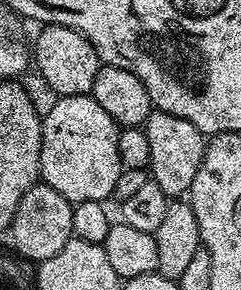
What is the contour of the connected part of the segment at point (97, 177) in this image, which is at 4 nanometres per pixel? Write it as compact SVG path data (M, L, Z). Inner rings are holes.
M89 94L64 96L53 102L55 104L47 112L45 109L42 116L41 183L52 186L52 190L64 194L64 198L68 198L74 204L89 200L109 201L114 194L116 178L120 178L123 170L118 149L119 124L114 121L112 114L108 114L108 110L104 110L104 106L100 106L100 102L96 102Z

